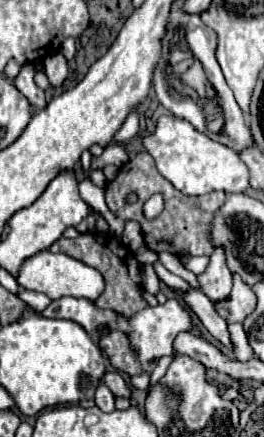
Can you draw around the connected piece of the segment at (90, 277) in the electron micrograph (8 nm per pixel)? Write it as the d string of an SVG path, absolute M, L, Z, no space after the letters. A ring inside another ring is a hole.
M43 249L37 255L23 261L23 265L19 267L17 283L23 289L31 289L47 295L49 299L61 299L65 295L71 295L71 297L83 297L83 299L95 301L103 291L103 277L99 271L65 253L51 253L49 249Z

